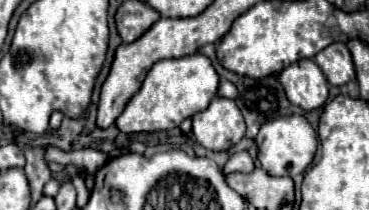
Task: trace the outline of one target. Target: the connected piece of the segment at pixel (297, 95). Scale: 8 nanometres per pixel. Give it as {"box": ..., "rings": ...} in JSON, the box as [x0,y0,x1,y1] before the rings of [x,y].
{"box":[279,59,329,111],"rings":[[[301,59],[279,73],[287,99],[303,111],[313,111],[327,101],[329,89],[323,71],[313,59]]]}

